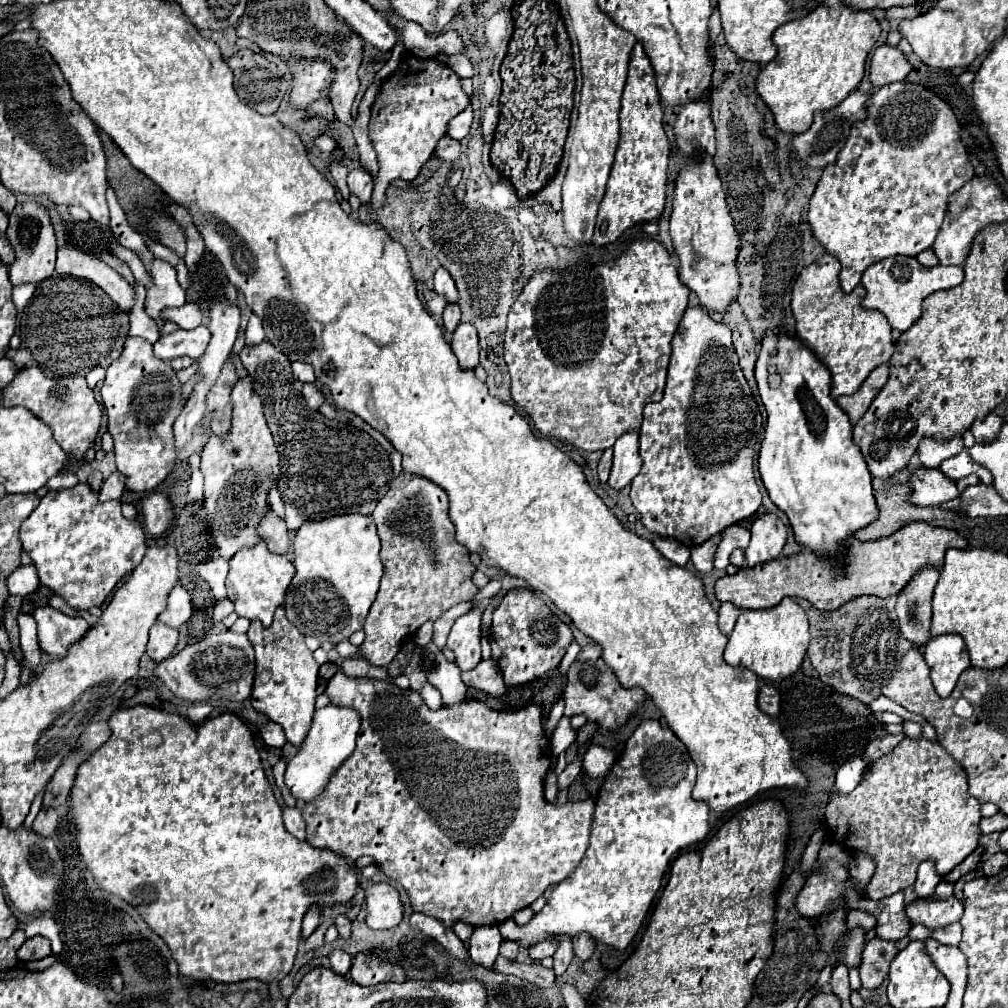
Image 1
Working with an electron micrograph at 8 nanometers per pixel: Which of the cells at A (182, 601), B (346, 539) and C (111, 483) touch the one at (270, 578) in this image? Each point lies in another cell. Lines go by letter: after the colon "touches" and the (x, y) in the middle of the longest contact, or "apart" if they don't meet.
A: apart
B: touches (291, 580)
C: apart

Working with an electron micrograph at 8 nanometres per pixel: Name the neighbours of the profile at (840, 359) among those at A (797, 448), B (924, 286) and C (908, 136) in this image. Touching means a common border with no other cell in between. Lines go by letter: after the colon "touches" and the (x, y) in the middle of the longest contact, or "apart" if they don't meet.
A: touches (820, 359)
B: touches (873, 309)
C: touches (839, 274)

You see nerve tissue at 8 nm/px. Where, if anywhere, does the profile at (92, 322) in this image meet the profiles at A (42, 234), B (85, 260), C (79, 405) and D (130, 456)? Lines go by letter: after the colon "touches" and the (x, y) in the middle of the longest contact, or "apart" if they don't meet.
A: touches (47, 278)
B: touches (97, 286)
C: touches (50, 376)
D: touches (120, 352)

